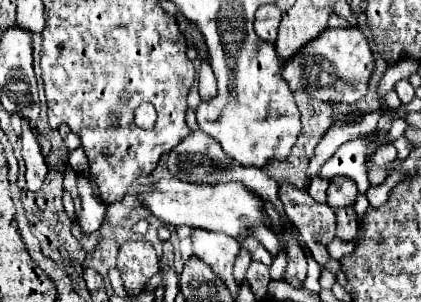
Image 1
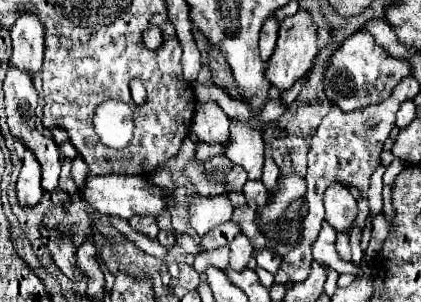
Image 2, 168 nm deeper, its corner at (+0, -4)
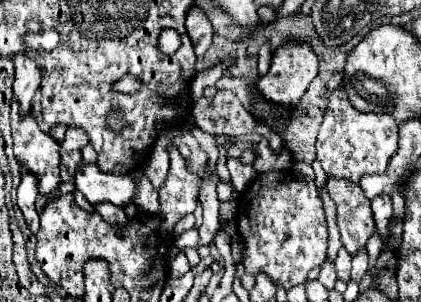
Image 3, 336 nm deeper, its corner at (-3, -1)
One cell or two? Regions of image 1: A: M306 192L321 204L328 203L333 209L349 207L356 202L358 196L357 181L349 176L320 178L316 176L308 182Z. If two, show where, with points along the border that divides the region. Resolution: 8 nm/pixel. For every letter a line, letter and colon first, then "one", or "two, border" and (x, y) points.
A: two, border (332, 178), (326, 189), (327, 202)

